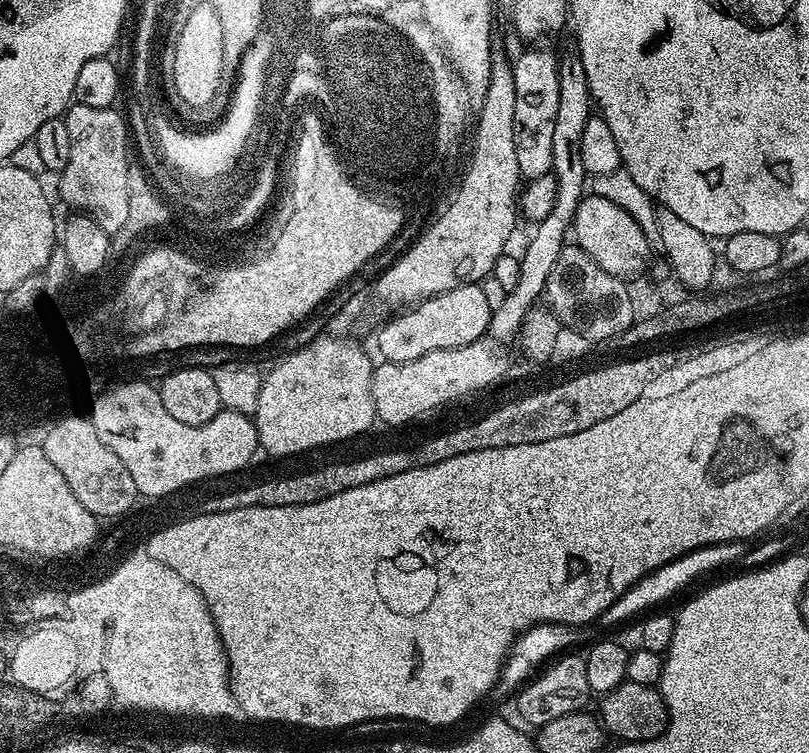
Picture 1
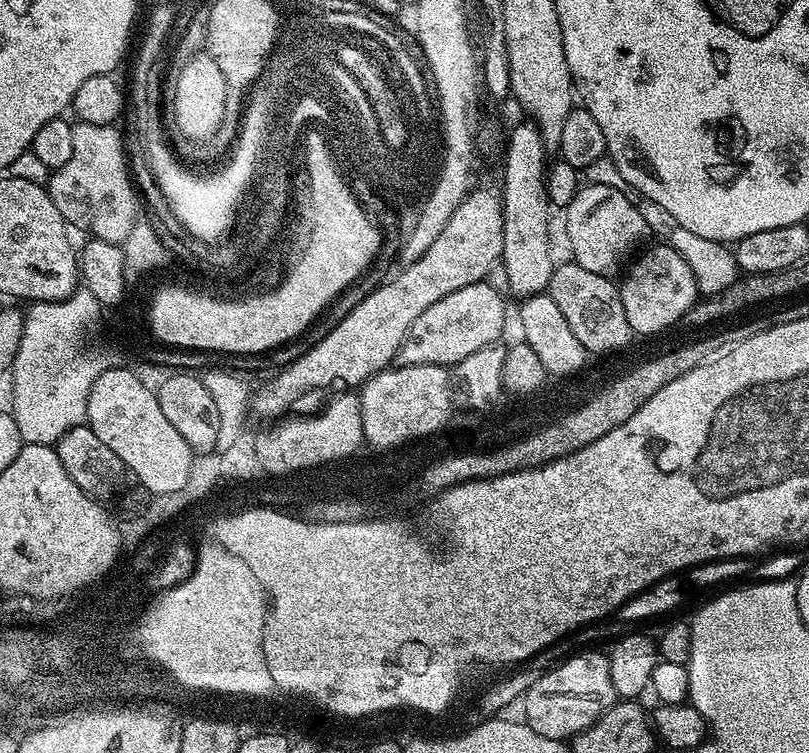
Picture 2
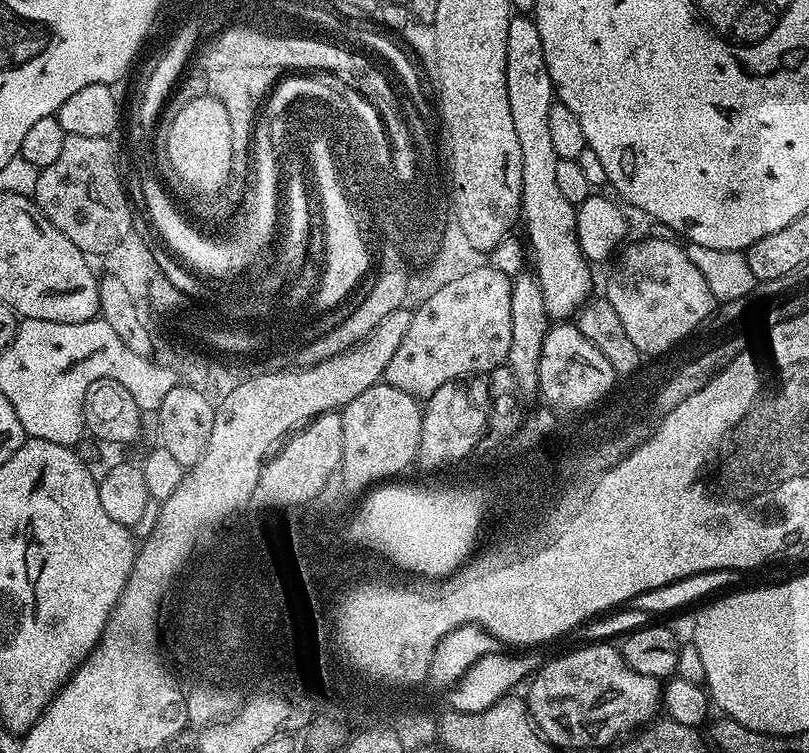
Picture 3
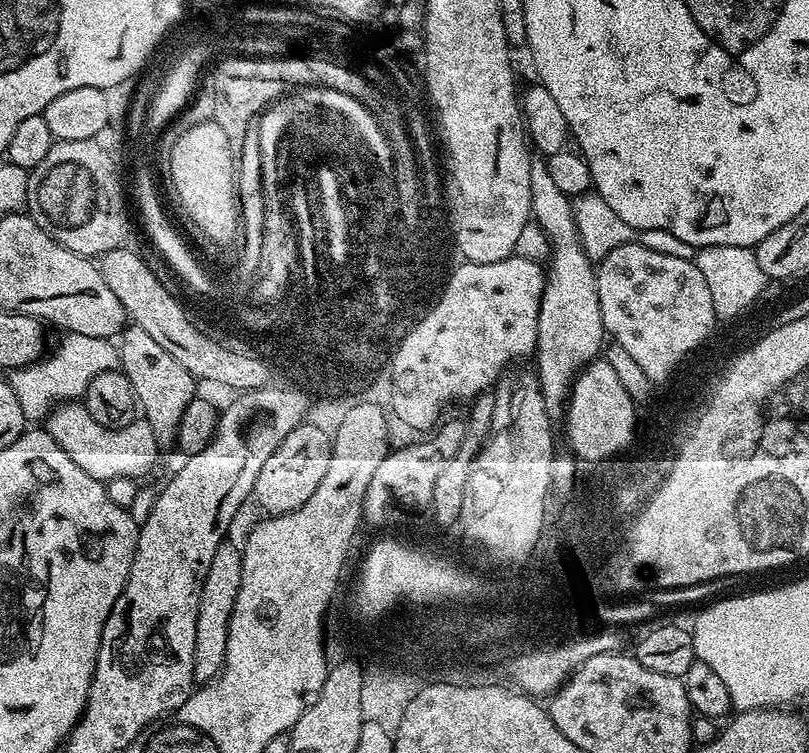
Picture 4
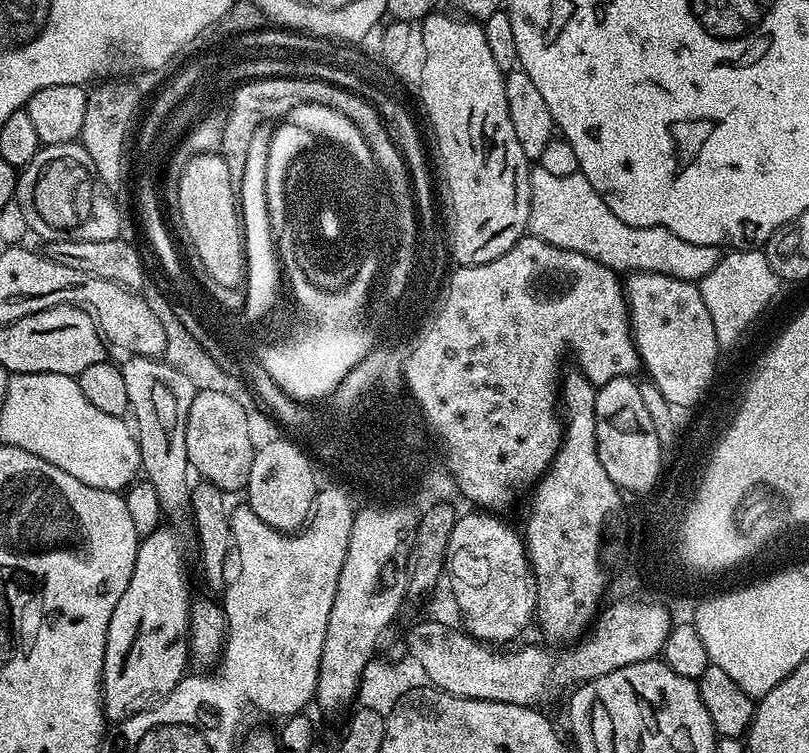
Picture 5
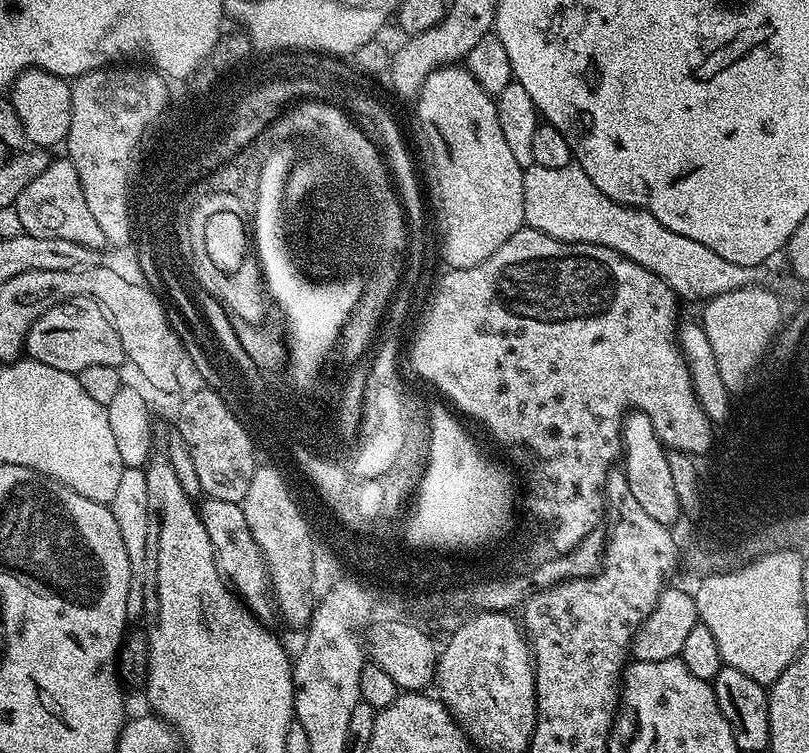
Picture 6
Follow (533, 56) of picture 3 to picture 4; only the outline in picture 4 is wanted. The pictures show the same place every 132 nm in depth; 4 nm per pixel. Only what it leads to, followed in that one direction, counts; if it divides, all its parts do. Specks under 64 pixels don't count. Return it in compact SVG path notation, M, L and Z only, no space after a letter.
M540 158L533 159L530 166L530 194L532 216L540 229L548 234L550 241L550 259L546 264L544 293L538 310L534 371L540 380L540 393L549 413L556 414L565 407L576 373L601 355L606 333L602 310L599 309L597 273L593 261L584 252L584 245L580 243L572 213L573 203L558 190L558 185L550 178L547 163Z

